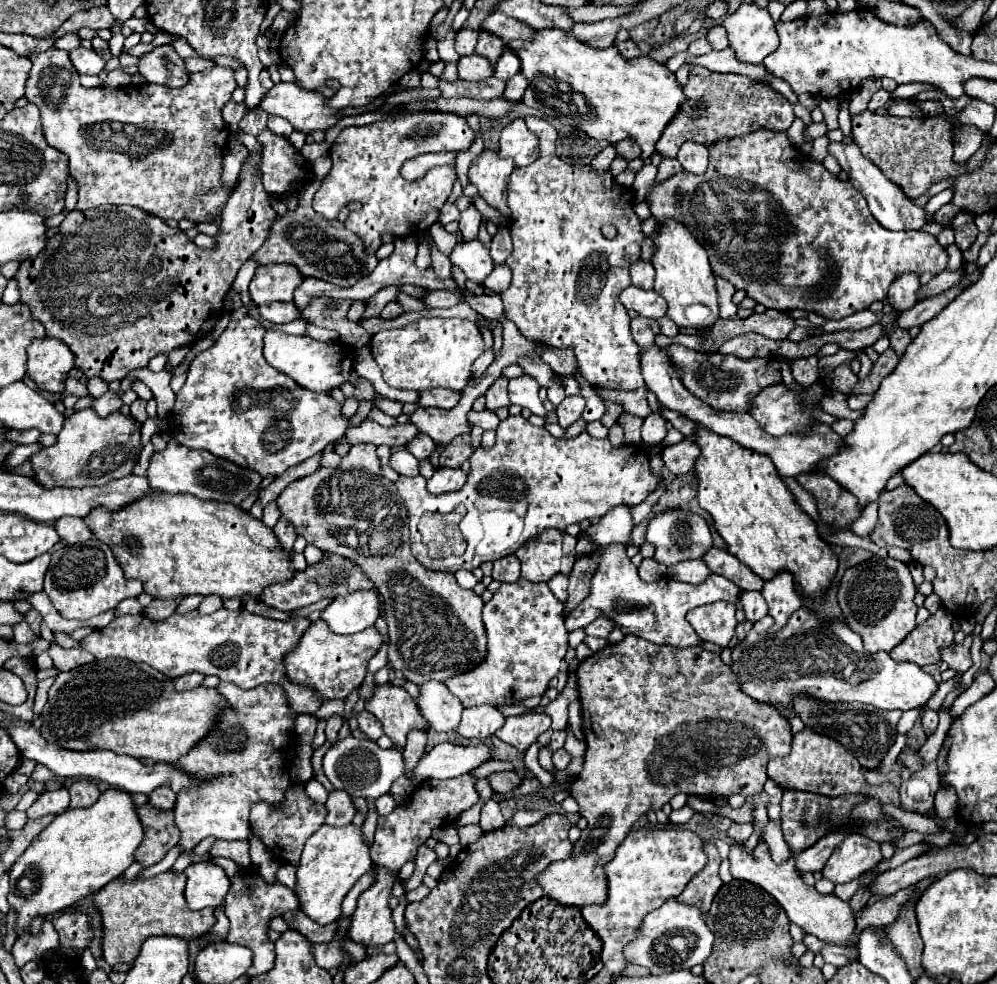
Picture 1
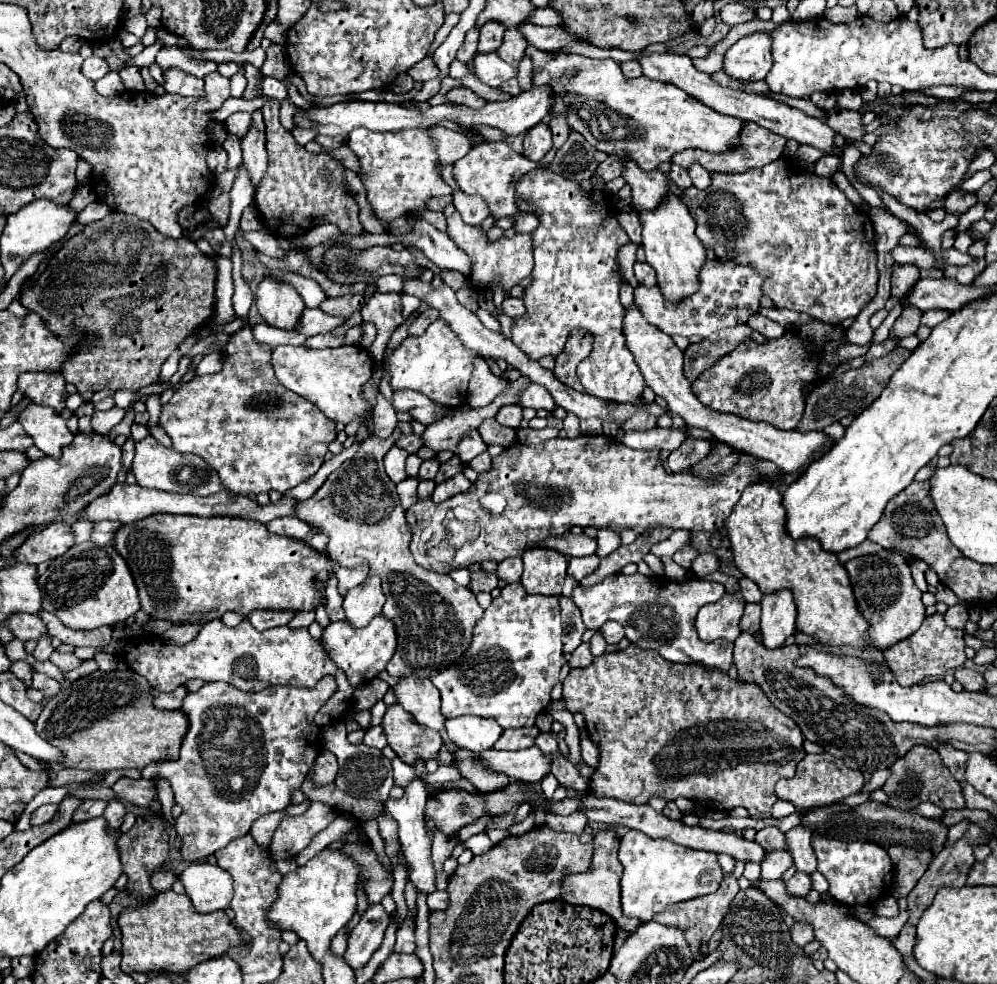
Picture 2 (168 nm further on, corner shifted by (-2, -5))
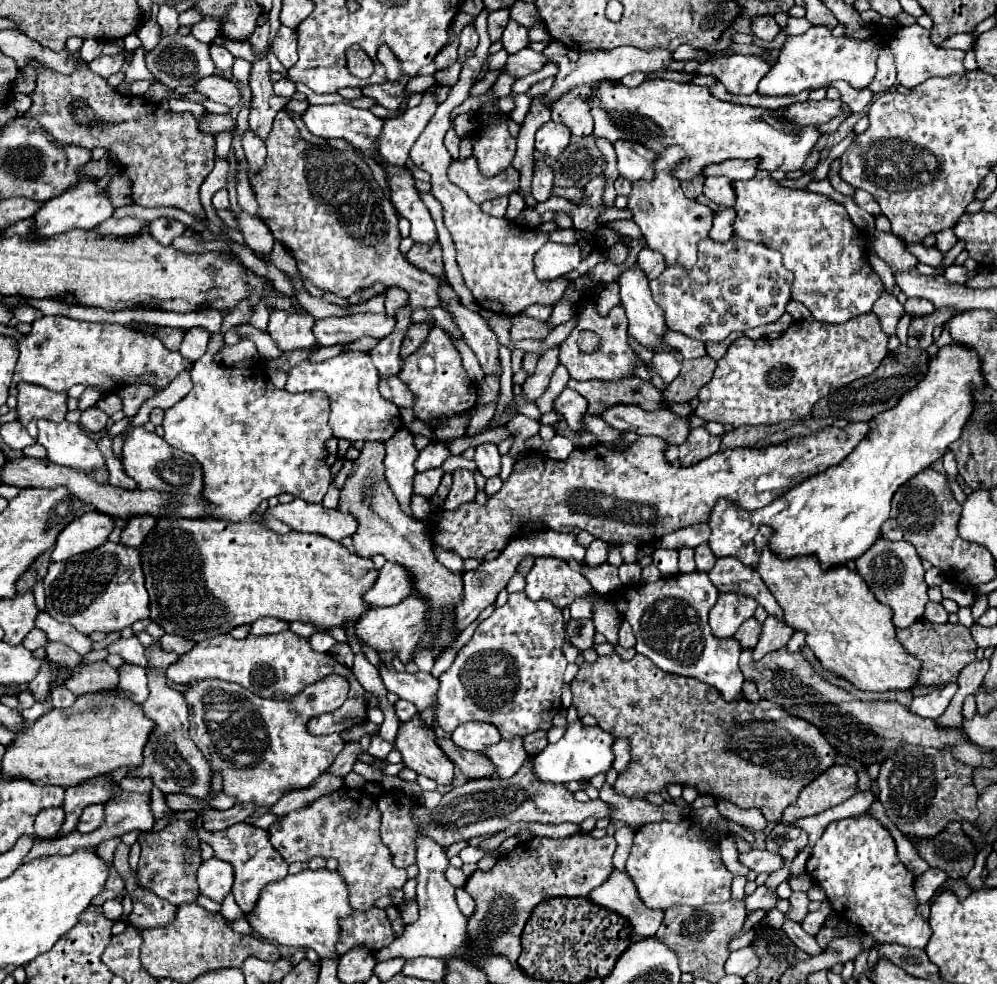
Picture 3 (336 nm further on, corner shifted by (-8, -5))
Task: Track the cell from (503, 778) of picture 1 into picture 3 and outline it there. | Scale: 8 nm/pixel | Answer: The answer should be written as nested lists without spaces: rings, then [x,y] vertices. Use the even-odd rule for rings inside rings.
[[[438,738],[436,740],[442,748],[442,752],[448,756],[448,760],[458,766],[470,780],[474,778],[490,778],[492,776],[492,762],[484,758],[484,754],[472,754],[470,750],[460,750],[452,744],[450,738]]]

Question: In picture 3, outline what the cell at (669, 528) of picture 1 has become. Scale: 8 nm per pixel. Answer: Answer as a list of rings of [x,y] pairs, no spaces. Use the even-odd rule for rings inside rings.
[[[680,548],[680,560],[678,560],[678,572],[680,572],[680,574],[696,572],[696,564],[694,564],[694,550],[692,550],[692,548]]]

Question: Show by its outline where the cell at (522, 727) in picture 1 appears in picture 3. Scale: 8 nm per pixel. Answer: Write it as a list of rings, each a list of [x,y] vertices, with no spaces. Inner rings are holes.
[[[522,738],[500,740],[496,746],[490,746],[484,754],[494,764],[494,768],[496,768],[494,774],[498,778],[512,778],[524,764],[524,760],[528,758],[528,754],[524,754]]]

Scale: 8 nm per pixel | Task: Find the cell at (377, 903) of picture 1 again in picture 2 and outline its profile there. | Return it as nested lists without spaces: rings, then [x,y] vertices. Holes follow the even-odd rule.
[[[382,904],[368,906],[348,938],[348,950],[344,954],[344,960],[350,968],[362,968],[370,960],[370,956],[380,948],[388,924],[390,916],[382,908]]]

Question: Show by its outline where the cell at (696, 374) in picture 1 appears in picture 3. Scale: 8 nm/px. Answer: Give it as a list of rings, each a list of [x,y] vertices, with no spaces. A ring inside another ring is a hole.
[[[874,312],[856,316],[846,324],[826,324],[814,318],[798,320],[776,340],[760,338],[754,342],[746,336],[740,336],[730,344],[728,352],[718,360],[714,378],[700,390],[698,394],[700,404],[694,410],[694,414],[704,418],[706,422],[732,424],[736,428],[744,424],[774,424],[774,422],[804,418],[804,414],[808,414],[808,410],[812,410],[812,406],[822,396],[858,378],[870,376],[872,370],[880,366],[880,362],[886,358],[888,352],[890,352],[888,334],[882,332],[880,320],[876,318]]]

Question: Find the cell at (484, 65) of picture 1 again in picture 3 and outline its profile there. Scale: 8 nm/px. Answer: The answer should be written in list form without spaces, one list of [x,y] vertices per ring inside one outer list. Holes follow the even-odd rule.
[[[522,48],[520,52],[508,56],[506,62],[506,74],[512,74],[514,78],[522,78],[528,76],[536,70],[540,70],[542,66],[546,66],[550,60],[544,54],[534,52],[532,48]]]

